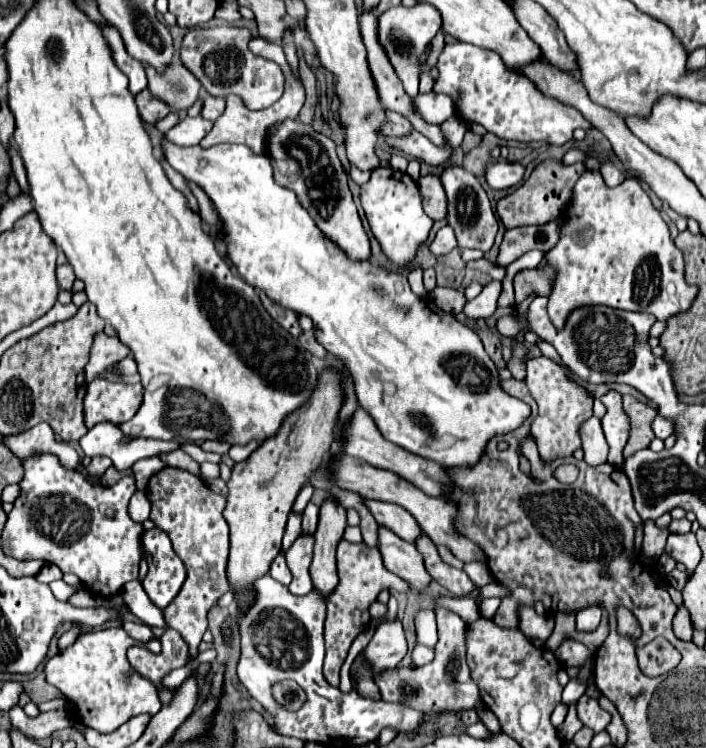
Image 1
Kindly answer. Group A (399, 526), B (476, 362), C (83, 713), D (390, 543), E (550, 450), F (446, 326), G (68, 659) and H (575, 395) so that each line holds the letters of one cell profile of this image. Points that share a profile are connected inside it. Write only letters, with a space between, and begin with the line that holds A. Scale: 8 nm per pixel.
A
B F
C G
D
E H

